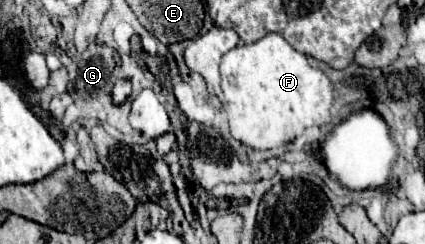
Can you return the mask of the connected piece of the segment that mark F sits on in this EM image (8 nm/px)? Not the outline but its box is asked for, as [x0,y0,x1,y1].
[221,32,331,150]

